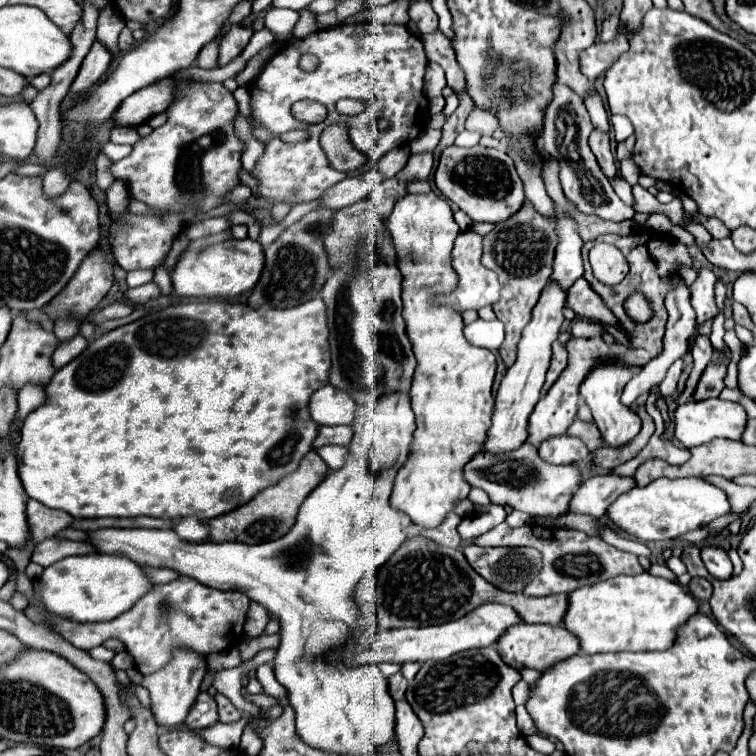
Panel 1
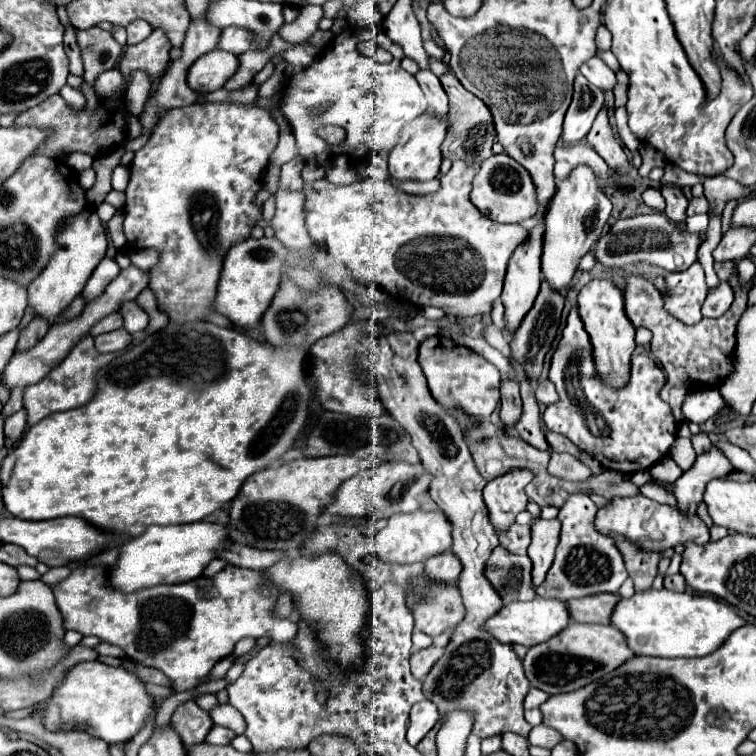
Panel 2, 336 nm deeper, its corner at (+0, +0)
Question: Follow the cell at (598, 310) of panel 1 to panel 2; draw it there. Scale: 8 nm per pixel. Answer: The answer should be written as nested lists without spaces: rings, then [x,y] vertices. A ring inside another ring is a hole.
[[[627,274],[625,276],[625,288],[623,288],[623,298],[625,298],[625,312],[627,312],[627,318],[631,320],[631,324],[635,328],[647,328],[653,332],[653,338],[651,338],[651,354],[655,356],[657,362],[661,362],[665,374],[667,374],[667,384],[663,386],[661,390],[661,398],[671,406],[677,422],[679,422],[679,436],[685,436],[689,438],[691,432],[683,420],[683,414],[681,414],[681,402],[685,398],[685,394],[697,386],[719,386],[727,374],[733,370],[733,348],[735,348],[735,326],[741,318],[741,312],[747,308],[747,290],[751,288],[751,284],[747,288],[739,288],[737,286],[737,280],[733,278],[731,282],[733,290],[735,290],[735,302],[731,304],[731,308],[721,316],[721,318],[715,318],[715,320],[709,320],[709,318],[703,318],[699,324],[695,326],[687,326],[687,324],[679,324],[679,320],[675,320],[675,316],[671,316],[669,312],[663,312],[663,298],[659,294],[659,290],[649,282],[645,280],[641,274]]]

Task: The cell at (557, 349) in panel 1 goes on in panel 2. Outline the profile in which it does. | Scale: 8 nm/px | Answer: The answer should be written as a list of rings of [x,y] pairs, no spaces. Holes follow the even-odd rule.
[[[543,380],[539,382],[537,390],[535,390],[535,398],[541,404],[553,404],[557,400],[557,392],[555,392],[555,384],[551,384],[551,380]]]

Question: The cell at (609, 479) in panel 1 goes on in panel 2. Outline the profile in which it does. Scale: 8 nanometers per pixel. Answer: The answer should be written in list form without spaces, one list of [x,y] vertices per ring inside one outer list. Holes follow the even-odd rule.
[[[537,518],[531,524],[531,546],[527,550],[531,562],[533,562],[533,588],[537,588],[543,580],[547,570],[551,568],[553,556],[555,556],[555,546],[559,542],[559,520],[543,520]]]

